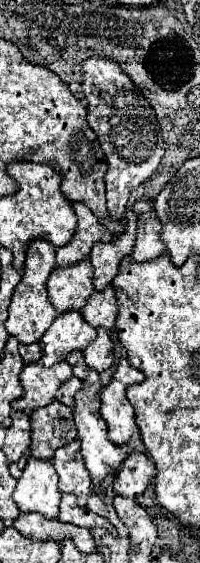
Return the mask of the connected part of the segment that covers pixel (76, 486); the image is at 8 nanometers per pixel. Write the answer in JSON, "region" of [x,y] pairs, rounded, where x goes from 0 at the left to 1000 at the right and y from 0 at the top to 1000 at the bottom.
{"region":[[[395,782],[295,796],[265,810],[275,835],[295,842],[295,874],[375,877],[385,895],[435,902],[435,881],[455,877],[455,845],[415,824],[415,810],[395,803]]]}

